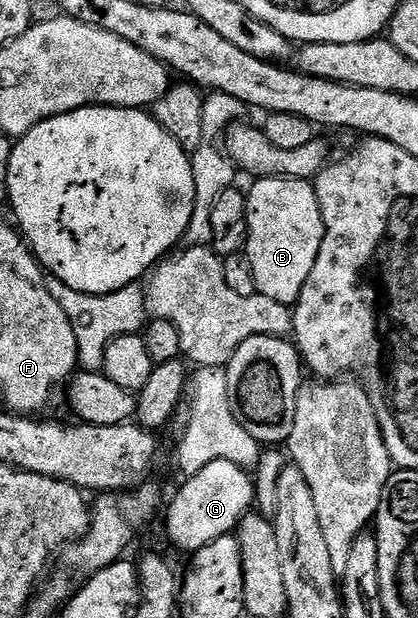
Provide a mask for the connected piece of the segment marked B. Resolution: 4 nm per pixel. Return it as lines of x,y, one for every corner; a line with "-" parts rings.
258,178
252,185
253,187
248,187
247,190
249,239
244,253
249,259
251,272
255,276
257,293
267,296
279,304
292,307
303,292
303,284
307,284
307,276
311,276
311,268
315,268
319,248
325,239
319,200
313,190
312,181
304,182
294,178

